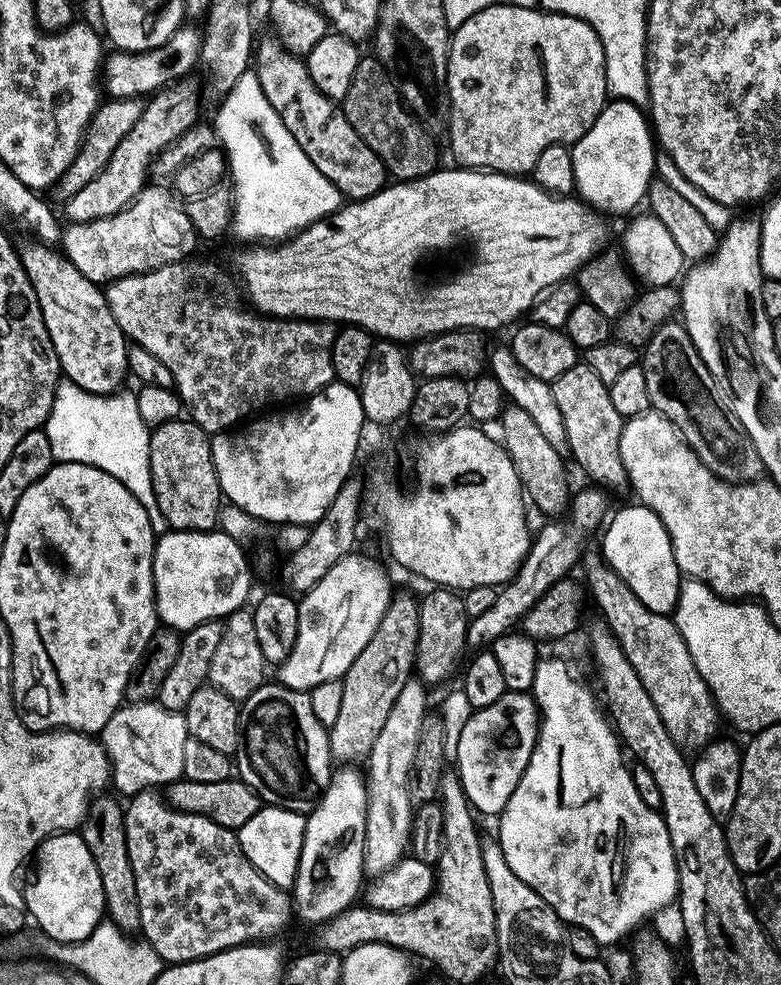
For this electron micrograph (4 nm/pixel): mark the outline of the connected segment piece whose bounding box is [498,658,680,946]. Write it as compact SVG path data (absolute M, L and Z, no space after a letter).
M541 659L534 674L530 695L536 701L540 713L540 733L536 739L534 754L530 754L530 762L518 782L518 786L514 786L514 794L510 794L510 802L506 802L503 812L499 813L500 837L498 837L498 843L500 849L502 854L506 854L506 862L510 862L510 870L514 870L514 874L518 874L518 878L522 878L522 882L526 882L526 886L530 886L538 893L559 914L565 925L586 929L590 934L594 934L594 938L602 946L616 944L623 936L630 935L629 937L631 937L641 927L639 924L643 920L650 919L655 912L662 911L671 900L673 903L677 899L680 891L680 871L676 865L676 851L670 842L668 827L663 815L657 809L646 806L646 802L642 802L642 798L638 798L638 790L634 790L629 765L627 763L624 765L625 753L622 751L621 741L618 739L613 725L606 719L598 700L598 705L596 705L591 690L568 669L566 661Z

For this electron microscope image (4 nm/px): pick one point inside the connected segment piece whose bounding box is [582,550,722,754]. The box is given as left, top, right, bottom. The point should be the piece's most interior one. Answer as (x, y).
(656, 649)

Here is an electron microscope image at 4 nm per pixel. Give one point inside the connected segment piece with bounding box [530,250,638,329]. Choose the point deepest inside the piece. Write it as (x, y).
(608, 282)

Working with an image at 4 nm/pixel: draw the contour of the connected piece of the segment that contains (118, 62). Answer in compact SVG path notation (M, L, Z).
M189 26L180 27L166 43L149 52L113 51L102 64L103 91L112 98L144 98L149 94L155 94L159 92L160 89L169 87L185 79L185 77L189 75L188 71L190 71L192 67L195 69L200 63L200 41L202 39L202 32L199 27L188 27Z

